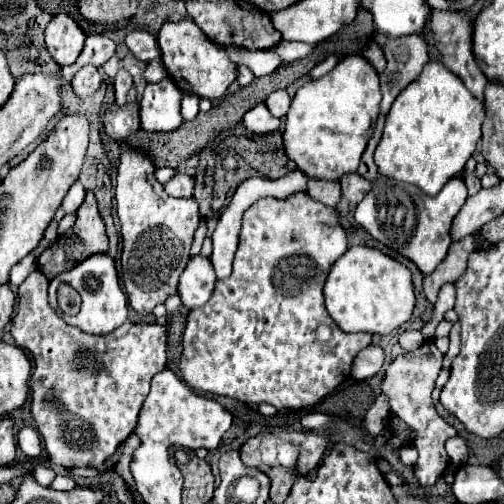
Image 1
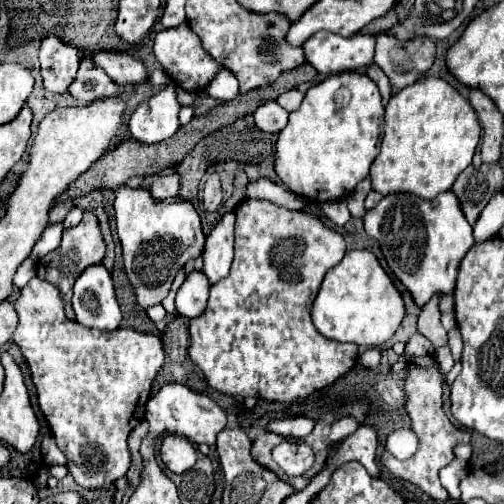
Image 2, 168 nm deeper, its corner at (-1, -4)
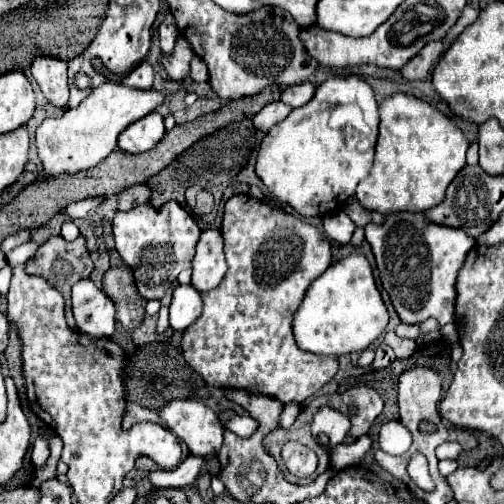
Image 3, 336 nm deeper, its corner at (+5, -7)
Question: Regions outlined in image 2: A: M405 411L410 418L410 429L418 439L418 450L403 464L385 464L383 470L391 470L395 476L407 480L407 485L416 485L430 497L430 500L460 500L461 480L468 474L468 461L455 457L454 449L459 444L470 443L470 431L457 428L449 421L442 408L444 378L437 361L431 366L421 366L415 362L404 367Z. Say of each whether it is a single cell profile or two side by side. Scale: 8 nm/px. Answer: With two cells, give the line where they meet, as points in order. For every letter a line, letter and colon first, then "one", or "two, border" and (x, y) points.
A: two, border (455, 458), (439, 472), (440, 484), (450, 498)

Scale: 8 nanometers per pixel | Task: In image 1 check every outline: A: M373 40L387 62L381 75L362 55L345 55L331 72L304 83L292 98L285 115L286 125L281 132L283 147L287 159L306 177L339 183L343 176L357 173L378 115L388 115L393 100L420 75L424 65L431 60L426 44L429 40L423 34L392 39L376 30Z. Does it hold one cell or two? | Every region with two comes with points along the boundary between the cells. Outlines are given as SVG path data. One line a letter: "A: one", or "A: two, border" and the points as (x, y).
A: two, border (379, 75), (379, 111), (381, 113)

